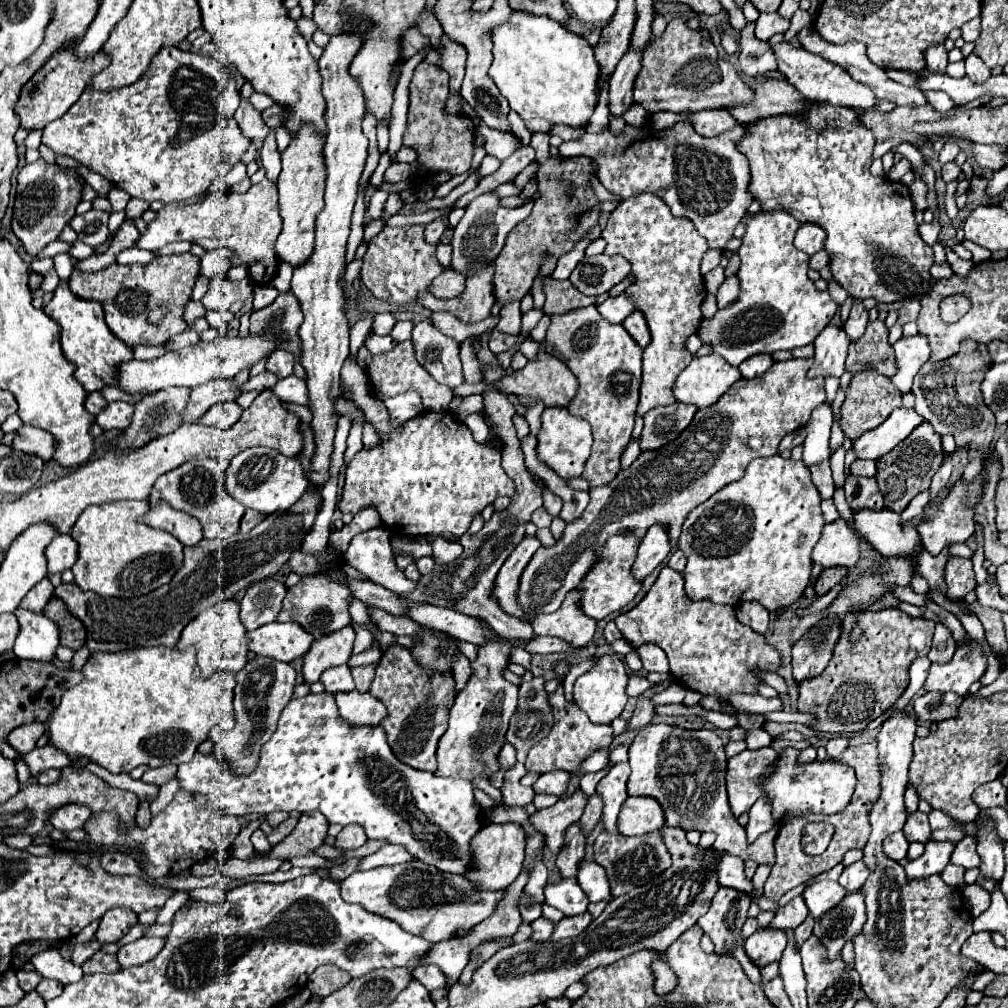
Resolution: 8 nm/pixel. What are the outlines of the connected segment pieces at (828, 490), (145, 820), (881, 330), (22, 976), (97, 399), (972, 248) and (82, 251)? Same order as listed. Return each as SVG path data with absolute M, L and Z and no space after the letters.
M822 461L822 463L810 465L808 471L812 475L814 485L820 491L820 497L822 499L830 499L832 493L834 493L834 481L832 481L832 471L830 471L830 461Z
M140 801L138 815L136 815L136 823L140 827L148 827L150 825L150 801Z
M878 319L870 321L864 335L850 343L846 357L846 371L850 373L870 367L876 367L886 377L896 375L896 357L888 341L888 327Z
M21 969L16 972L16 977L19 986L26 993L35 990L35 987L43 979L42 975L40 975L35 969L34 971L24 971L24 969Z
M90 393L88 399L86 399L86 409L92 413L92 415L98 415L104 407L106 407L106 399L102 397L102 393Z
M971 241L964 242L964 246L972 253L972 261L975 264L990 259L992 255L990 251L972 243Z
M76 240L71 245L71 249L68 252L73 258L82 260L91 255L95 254L95 249L83 243L82 241Z

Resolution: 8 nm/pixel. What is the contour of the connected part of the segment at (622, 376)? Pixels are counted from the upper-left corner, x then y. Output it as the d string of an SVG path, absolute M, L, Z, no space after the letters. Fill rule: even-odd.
M596 305L580 307L574 311L562 313L562 315L550 315L550 321L552 323L550 323L546 339L544 339L546 341L544 351L550 353L552 357L560 359L576 375L580 389L578 389L578 395L574 397L574 401L570 403L568 411L576 417L586 419L592 427L592 435L594 435L592 455L586 463L582 477L590 481L590 487L602 487L616 477L616 473L620 469L622 447L630 441L630 435L634 429L634 411L638 405L638 389L640 389L640 377L642 377L642 349L638 347L638 343L634 343L634 339L622 325L608 323L596 311Z

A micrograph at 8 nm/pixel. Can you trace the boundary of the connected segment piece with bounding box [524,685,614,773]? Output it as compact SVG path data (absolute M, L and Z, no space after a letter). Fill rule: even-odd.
M562 685L550 695L548 703L554 713L554 727L542 741L538 741L528 751L528 757L524 763L528 771L536 771L536 773L546 773L552 769L574 771L574 767L578 767L578 759L582 759L582 755L596 751L598 747L610 747L610 743L614 739L611 725L590 723L590 719L584 717L584 713L578 711L578 707L572 707L572 703L566 701Z

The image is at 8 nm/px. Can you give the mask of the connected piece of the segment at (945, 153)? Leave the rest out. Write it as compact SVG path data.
M946 141L944 143L944 149L940 151L940 165L944 165L944 163L948 163L948 161L954 161L956 159L956 155L958 155L958 151L960 151L960 147L954 143L954 141Z

